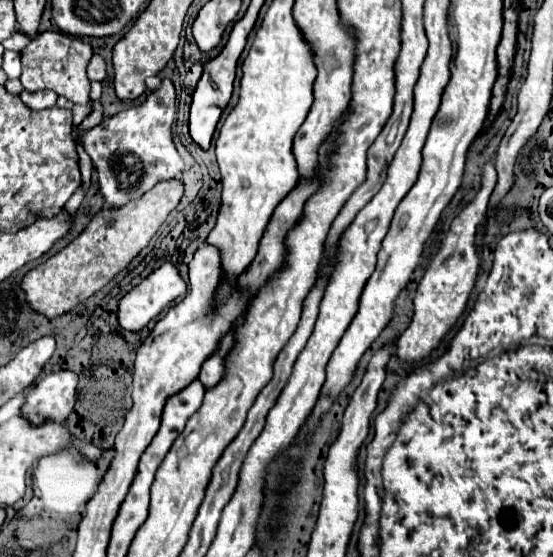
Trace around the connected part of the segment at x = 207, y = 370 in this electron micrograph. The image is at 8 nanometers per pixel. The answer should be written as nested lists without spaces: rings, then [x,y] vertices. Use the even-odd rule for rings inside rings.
[[[235,327],[225,335],[225,339],[221,341],[221,347],[219,347],[219,351],[213,355],[213,357],[209,357],[205,363],[203,363],[203,367],[201,367],[201,375],[199,375],[199,381],[209,389],[211,385],[215,385],[219,379],[221,379],[221,375],[223,375],[223,361],[225,361],[225,355],[227,355],[227,351],[231,349],[231,345],[233,345],[233,331],[235,331]]]

